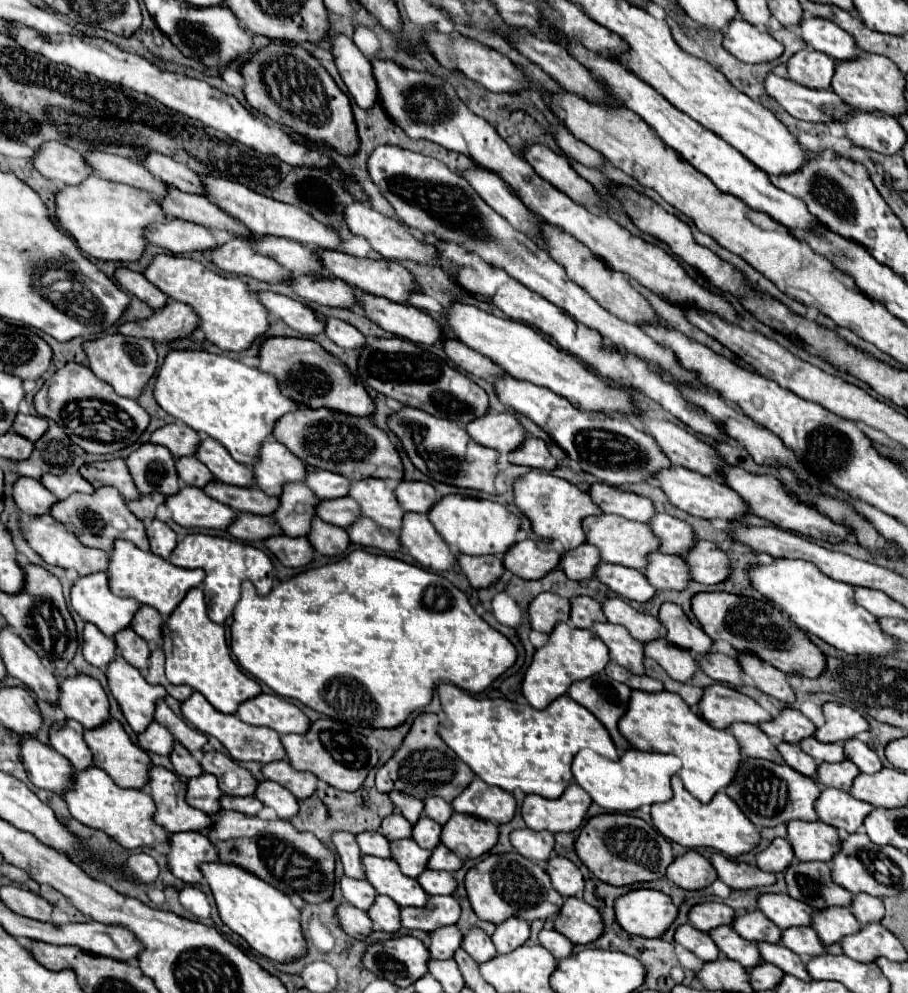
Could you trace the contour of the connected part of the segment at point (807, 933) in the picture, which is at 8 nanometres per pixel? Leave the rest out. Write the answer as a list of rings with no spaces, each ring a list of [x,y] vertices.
[[[791,927],[783,931],[781,945],[791,949],[797,955],[807,955],[807,957],[817,957],[825,953],[825,945],[817,937],[817,933],[811,927]]]

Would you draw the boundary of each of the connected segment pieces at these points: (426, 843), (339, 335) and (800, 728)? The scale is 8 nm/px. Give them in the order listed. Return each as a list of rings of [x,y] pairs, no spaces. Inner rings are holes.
[[[421,817],[419,823],[413,827],[413,839],[423,847],[423,849],[429,849],[433,851],[439,841],[441,841],[441,825],[439,823],[433,823],[433,819],[429,817]]]
[[[329,319],[325,335],[333,339],[343,349],[361,349],[365,347],[365,335],[361,335],[353,325],[341,319]]]
[[[783,709],[779,717],[775,717],[769,723],[759,725],[763,733],[767,733],[773,741],[781,743],[799,743],[801,739],[813,737],[813,731],[817,729],[801,711],[797,709]]]

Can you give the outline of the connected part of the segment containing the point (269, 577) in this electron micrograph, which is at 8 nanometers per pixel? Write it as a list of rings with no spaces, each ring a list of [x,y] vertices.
[[[201,533],[187,535],[183,541],[177,543],[169,561],[183,569],[201,567],[207,573],[201,587],[205,593],[209,619],[219,625],[233,613],[233,607],[237,605],[239,589],[241,589],[243,581],[251,581],[259,595],[267,595],[273,589],[273,581],[275,581],[273,563],[261,549],[257,549],[249,543],[225,539],[225,537],[211,537],[211,535],[201,535]]]

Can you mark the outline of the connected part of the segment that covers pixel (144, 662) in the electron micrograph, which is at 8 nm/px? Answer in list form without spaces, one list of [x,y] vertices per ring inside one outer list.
[[[127,627],[115,635],[115,643],[119,647],[119,653],[127,659],[127,663],[131,663],[133,667],[137,667],[143,673],[147,671],[151,651],[149,651],[145,639],[141,639],[131,627]]]

